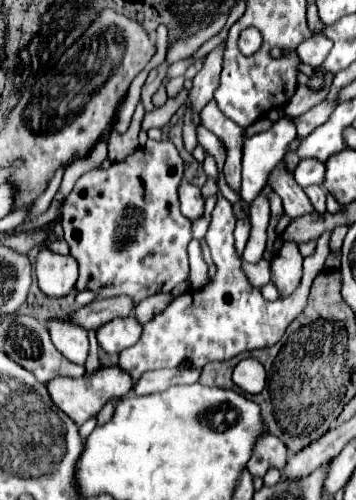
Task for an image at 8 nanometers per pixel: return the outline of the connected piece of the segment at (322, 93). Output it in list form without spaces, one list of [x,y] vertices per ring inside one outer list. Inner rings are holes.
[[[326,73],[324,75],[324,87],[319,91],[311,90],[306,85],[297,85],[294,96],[284,107],[285,114],[296,118],[320,103],[327,96],[333,78],[333,75]]]

